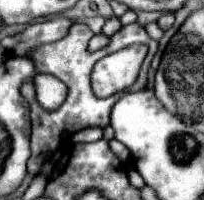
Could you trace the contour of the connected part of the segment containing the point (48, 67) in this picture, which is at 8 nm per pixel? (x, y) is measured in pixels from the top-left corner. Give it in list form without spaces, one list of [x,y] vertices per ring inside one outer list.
[[[75,23],[75,25],[69,29],[67,37],[63,37],[63,39],[59,39],[59,41],[55,41],[55,43],[49,43],[49,45],[41,45],[41,47],[37,47],[37,49],[33,49],[33,51],[29,53],[29,57],[31,57],[33,63],[35,63],[35,71],[37,71],[37,73],[49,73],[49,75],[55,75],[57,79],[61,79],[61,81],[67,85],[69,95],[67,95],[65,103],[63,103],[57,111],[45,111],[45,109],[39,109],[39,103],[33,99],[33,93],[35,93],[33,79],[27,79],[27,81],[23,83],[21,95],[23,95],[25,101],[29,103],[31,123],[33,123],[33,129],[31,129],[31,159],[29,159],[27,167],[41,167],[41,165],[45,163],[45,159],[47,159],[53,151],[57,151],[71,133],[81,131],[81,129],[85,129],[85,127],[107,127],[107,125],[109,125],[109,113],[111,113],[113,105],[121,99],[121,93],[115,93],[115,95],[111,95],[111,97],[107,97],[107,99],[99,99],[99,97],[93,95],[89,75],[91,75],[91,71],[93,71],[93,65],[95,65],[101,57],[105,57],[105,55],[109,55],[109,53],[113,53],[113,51],[119,51],[119,49],[131,47],[131,45],[135,45],[135,43],[147,45],[147,47],[149,47],[149,53],[147,53],[147,57],[145,57],[145,61],[143,61],[139,79],[135,81],[135,85],[129,87],[129,91],[139,91],[139,89],[143,89],[143,87],[147,85],[147,69],[149,69],[149,65],[151,65],[153,55],[157,53],[157,41],[153,41],[139,23],[125,25],[121,31],[117,31],[117,33],[111,37],[111,43],[109,43],[105,49],[95,51],[95,53],[91,53],[91,51],[87,49],[87,43],[89,43],[91,37],[93,37],[93,33],[91,33],[91,29],[89,29],[87,25]]]

